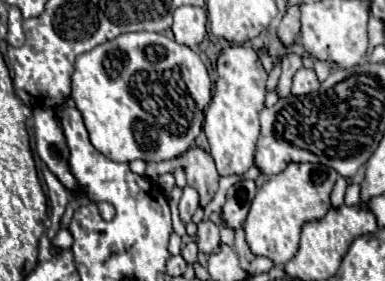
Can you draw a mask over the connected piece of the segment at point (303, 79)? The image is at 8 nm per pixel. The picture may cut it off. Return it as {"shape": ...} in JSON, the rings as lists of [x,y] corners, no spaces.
{"shape":[[[300,68],[294,76],[294,82],[292,82],[292,94],[300,96],[300,94],[316,92],[316,88],[320,88],[316,72],[312,68]]]}

